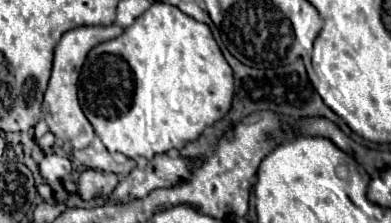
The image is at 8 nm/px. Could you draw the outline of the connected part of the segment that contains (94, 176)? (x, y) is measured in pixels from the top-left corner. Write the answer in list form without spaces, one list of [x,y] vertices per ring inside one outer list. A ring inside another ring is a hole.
[[[86,169],[78,181],[78,195],[84,201],[90,201],[94,197],[108,197],[116,185],[118,185],[118,177],[114,173]]]

